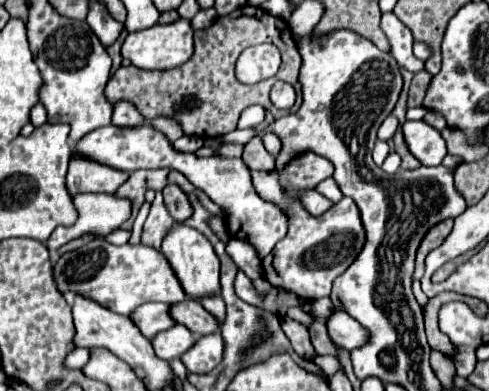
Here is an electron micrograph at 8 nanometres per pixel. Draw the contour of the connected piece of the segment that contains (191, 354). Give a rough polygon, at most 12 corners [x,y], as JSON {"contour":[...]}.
{"contour":[[222,334],[202,336],[184,356],[188,372],[206,374],[224,356]]}

